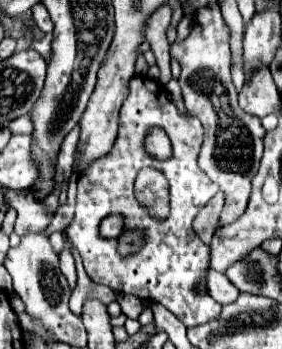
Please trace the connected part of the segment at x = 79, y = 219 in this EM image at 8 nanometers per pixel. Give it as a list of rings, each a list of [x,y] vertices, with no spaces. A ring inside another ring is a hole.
[[[135,75],[129,81],[129,95],[125,99],[125,105],[121,107],[121,117],[119,117],[119,135],[115,139],[113,149],[103,155],[103,159],[93,161],[87,172],[83,173],[78,179],[76,208],[73,223],[66,228],[65,232],[75,249],[79,251],[79,255],[83,257],[83,265],[87,275],[103,285],[109,285],[113,291],[117,293],[131,293],[143,301],[151,301],[151,303],[161,303],[163,307],[167,307],[179,321],[183,321],[183,325],[187,327],[195,327],[195,325],[203,325],[213,321],[215,317],[219,317],[221,313],[221,305],[217,301],[211,299],[211,295],[197,295],[195,287],[197,281],[203,277],[207,265],[209,265],[209,247],[199,241],[199,237],[195,237],[195,231],[191,227],[193,219],[197,217],[199,209],[217,193],[217,185],[209,181],[209,177],[197,169],[197,155],[199,155],[199,147],[203,143],[203,127],[199,123],[199,119],[191,117],[185,119],[179,115],[177,107],[173,105],[173,101],[169,99],[167,91],[153,79],[149,77],[139,77]],[[151,125],[159,125],[161,129],[165,129],[165,133],[171,139],[173,145],[173,159],[167,163],[159,163],[153,157],[149,157],[143,149],[143,137],[147,133],[147,129]],[[143,167],[153,167],[157,171],[161,171],[167,179],[169,179],[169,189],[171,191],[171,213],[167,219],[157,219],[151,217],[147,207],[143,207],[137,199],[135,199],[135,191],[133,191],[133,183],[137,173]],[[111,213],[121,213],[125,215],[125,227],[127,229],[147,229],[147,245],[145,249],[141,249],[135,257],[127,257],[121,259],[117,253],[117,241],[115,239],[101,239],[99,237],[99,223],[103,217],[111,215]]]

